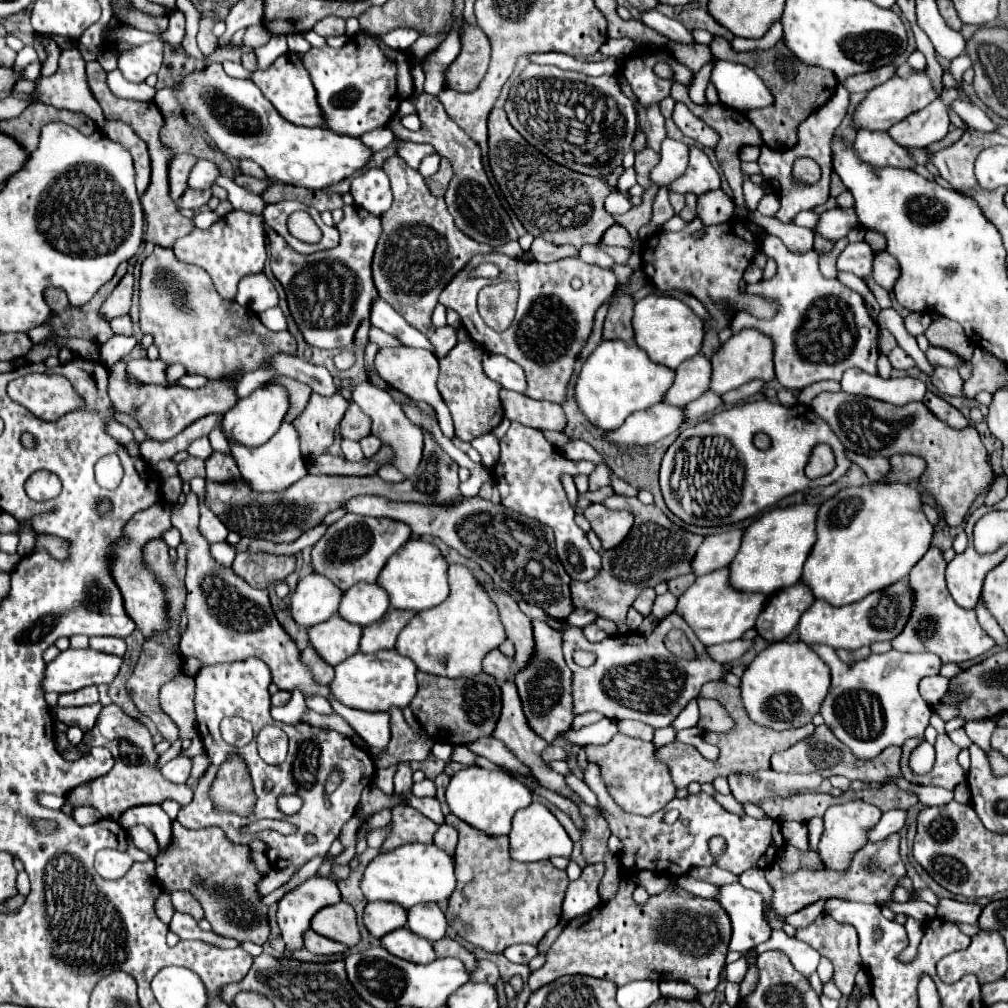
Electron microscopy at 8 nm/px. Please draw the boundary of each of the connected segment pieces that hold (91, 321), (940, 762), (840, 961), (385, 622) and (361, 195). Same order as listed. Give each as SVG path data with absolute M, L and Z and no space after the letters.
M122 263L116 271L116 275L102 285L102 289L94 295L92 299L92 317L88 317L90 313L90 305L82 307L82 309L72 309L68 305L66 293L62 289L46 289L44 297L46 303L50 305L50 309L56 313L56 317L52 317L48 323L52 325L52 335L58 337L82 337L82 339L90 339L98 345L106 343L114 331L110 329L108 321L104 317L100 317L100 305L106 301L106 297L112 293L112 289L118 285L118 281L126 275L128 263Z
M938 735L938 739L936 739L936 745L934 745L936 761L934 761L932 771L928 771L924 775L914 775L908 761L910 761L910 753L918 747L920 741L922 739L910 739L902 747L902 775L904 775L904 779L908 779L910 783L934 785L934 787L944 787L944 789L954 789L956 785L966 781L966 773L956 761L956 755L960 753L960 749L958 749L958 745L954 745L950 741L948 735Z
M822 913L810 927L798 929L796 937L810 943L820 955L834 963L834 981L842 995L850 995L854 977L862 967L856 929L840 925L830 915Z
M390 609L380 621L364 627L364 635L360 641L362 653L374 653L382 649L394 649L398 633L408 625L408 621L416 613L402 611L402 609Z
M376 167L354 177L350 193L355 205L366 209L372 215L382 215L392 205L390 181L388 181L386 173Z

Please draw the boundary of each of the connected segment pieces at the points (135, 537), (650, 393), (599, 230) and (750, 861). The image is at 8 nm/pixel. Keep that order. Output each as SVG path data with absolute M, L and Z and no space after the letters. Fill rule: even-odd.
M166 501L156 503L140 513L136 513L130 523L126 525L126 537L124 541L118 541L114 551L114 561L112 561L112 573L114 579L118 581L118 587L124 595L124 607L126 613L132 617L132 621L136 623L136 629L142 631L142 635L146 639L154 637L156 633L166 633L170 629L172 617L166 609L166 591L164 585L158 581L158 577L154 577L154 571L146 565L144 561L144 545L152 539L160 539L162 533L166 533L170 529L170 507Z
M620 339L602 341L582 365L580 377L576 381L576 401L582 413L594 421L596 427L614 431L630 413L664 401L664 395L672 383L674 371L650 361L646 353L638 349L638 345L624 343Z
M492 109L488 115L488 163L504 199L534 237L544 237L554 245L572 243L580 249L584 243L600 243L604 231L614 225L612 215L604 209L604 199L616 191L616 177L624 171L622 165L610 173L608 181L606 177L580 175L552 163L514 133L504 109Z
M588 763L584 771L584 783L598 795L598 801L602 805L602 815L608 819L612 831L622 831L622 843L624 849L620 853L620 863L626 873L632 871L658 871L666 877L678 877L688 873L694 867L708 867L708 865L718 865L734 875L742 875L750 867L758 867L760 857L768 855L766 861L768 865L776 859L784 845L782 837L782 827L780 821L772 817L764 819L754 819L754 817L740 817L730 811L726 811L722 805L718 805L708 793L698 793L698 795L688 795L684 799L674 799L670 801L662 811L650 815L650 817L636 817L626 811L622 811L616 801L610 797L602 777L600 777L600 767L596 763ZM670 809L678 809L680 817L676 823L668 825L664 823L664 815ZM684 819L690 823L684 825ZM712 837L722 837L726 841L726 849L720 857L712 857L708 849L708 841Z

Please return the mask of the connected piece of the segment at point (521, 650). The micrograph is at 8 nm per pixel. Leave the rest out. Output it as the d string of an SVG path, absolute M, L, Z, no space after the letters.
M486 587L486 591L490 593L492 601L498 605L500 621L506 627L508 639L516 645L516 655L514 655L516 669L524 669L526 661L530 661L530 653L534 653L532 621L520 611L518 603L514 599L510 599L508 595L496 593L496 591L492 591L488 587Z

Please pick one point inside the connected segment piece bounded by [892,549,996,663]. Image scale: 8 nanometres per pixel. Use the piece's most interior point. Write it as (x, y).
(938, 625)

